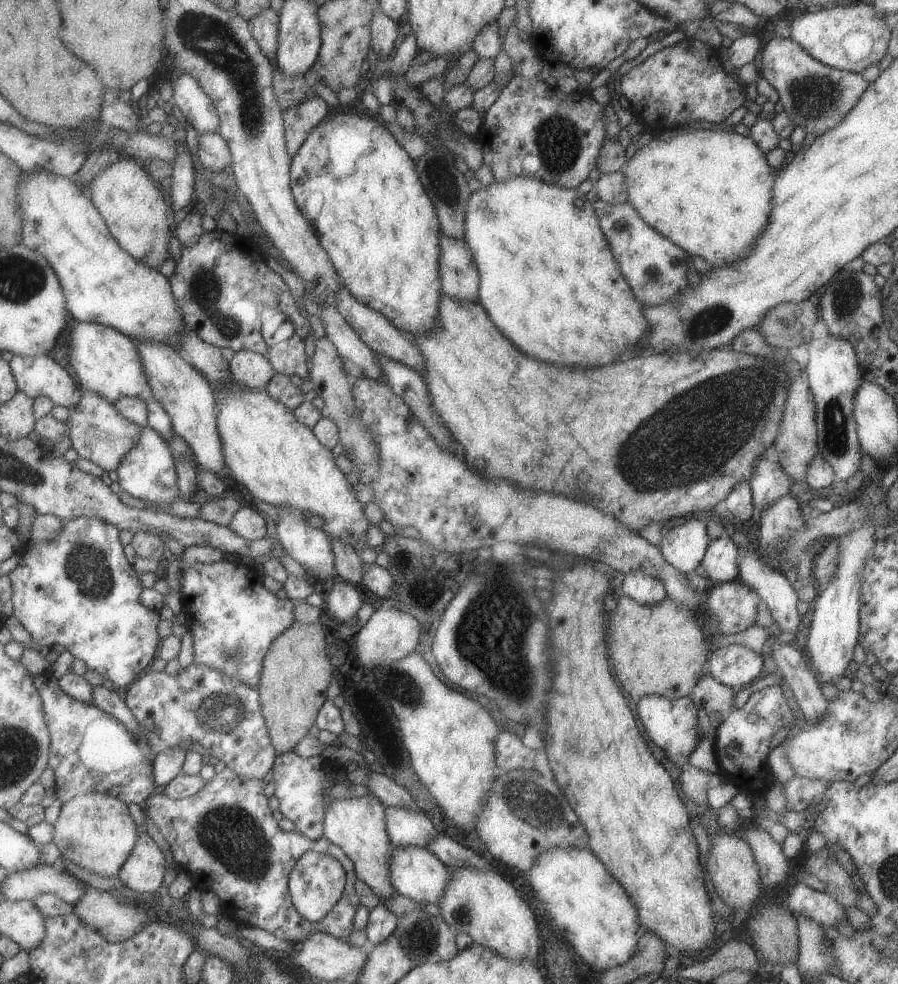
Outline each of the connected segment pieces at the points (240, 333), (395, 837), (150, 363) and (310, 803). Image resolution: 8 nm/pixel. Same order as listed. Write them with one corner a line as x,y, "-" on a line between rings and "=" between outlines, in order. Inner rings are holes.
213,229
205,232
195,244
183,246
180,244
180,256
175,261
173,274
169,276
168,282
171,295
179,308
182,322
197,336
202,342
211,344
216,348
230,348
234,352
252,351
263,356
271,364
276,374
283,374
289,378
299,381
299,376
303,380
307,379
307,356
305,355
305,338
311,334
311,326
307,319
299,314
295,301
286,285
286,280
281,278
266,264
267,255
257,245
255,238
242,237
235,233
224,232
-
264,308
285,314
287,320
291,321
294,333
287,342
283,342
278,347
270,347
263,342
260,334
260,315
=
384,807
385,832
390,844
394,846
415,846
425,848
429,840
438,834
437,828
425,814
417,810
=
133,340
133,344
153,398
161,404
164,412
167,412
174,433
188,445
195,463
199,464
201,469
213,475
217,474
221,480
227,478
228,470
223,462
215,424
215,395
206,378
203,378
184,356
167,344
147,340
=
290,751
276,754
270,769
274,785
273,796
279,801
279,812
295,826
294,832
311,841
323,837
323,810
330,797
325,792
335,784
334,780
327,780
324,774
332,772
332,767
347,768
334,765
319,756
302,758

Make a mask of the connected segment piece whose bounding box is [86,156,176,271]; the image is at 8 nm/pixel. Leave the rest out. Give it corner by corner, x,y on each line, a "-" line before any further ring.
119,156
116,162
103,168
103,172
99,172
86,186
91,196
90,202
121,250
145,264
145,267
159,271
163,260
169,258
167,242
174,236
174,211
163,200
157,184
143,171
141,163

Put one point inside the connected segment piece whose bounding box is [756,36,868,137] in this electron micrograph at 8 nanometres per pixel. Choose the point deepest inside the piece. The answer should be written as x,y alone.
815,97

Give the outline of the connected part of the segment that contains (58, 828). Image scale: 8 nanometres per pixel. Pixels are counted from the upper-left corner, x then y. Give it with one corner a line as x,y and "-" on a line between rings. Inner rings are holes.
99,792
77,794
61,804
59,817
52,828
52,844
59,850
60,857
99,876
113,878
118,877
119,868
133,850
139,831
127,805

